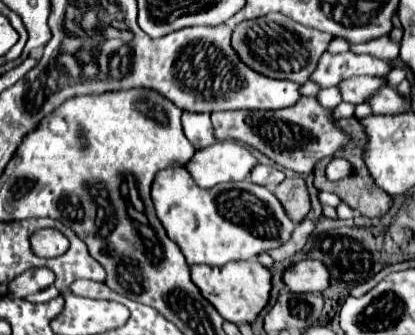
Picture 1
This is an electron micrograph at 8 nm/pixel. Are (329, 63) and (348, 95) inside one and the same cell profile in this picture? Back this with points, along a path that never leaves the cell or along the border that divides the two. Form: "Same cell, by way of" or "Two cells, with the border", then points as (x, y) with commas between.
Two cells, with the border (339, 85), (340, 82), (343, 82), (345, 79), (348, 78), (353, 78), (354, 76), (387, 76)

